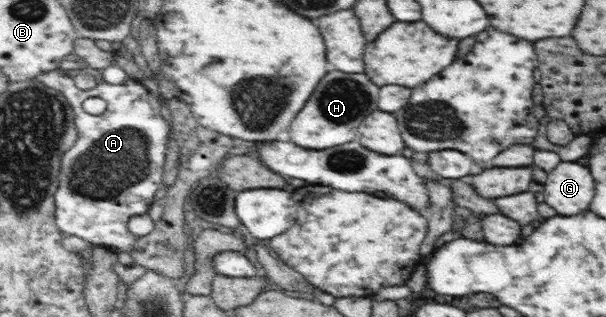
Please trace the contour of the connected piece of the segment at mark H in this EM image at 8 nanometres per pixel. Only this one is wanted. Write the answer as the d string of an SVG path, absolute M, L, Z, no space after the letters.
M331 70L320 80L316 94L312 94L312 98L306 102L304 110L294 118L290 126L290 142L310 150L326 150L356 140L356 128L370 112L378 110L379 87L372 84L366 74L348 74Z

